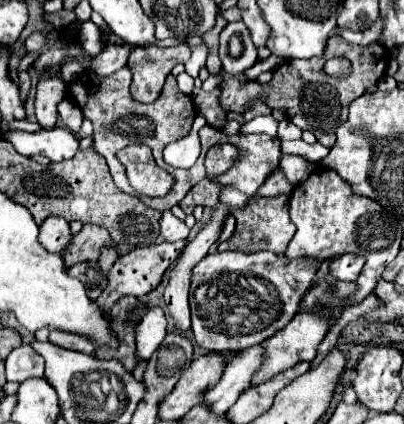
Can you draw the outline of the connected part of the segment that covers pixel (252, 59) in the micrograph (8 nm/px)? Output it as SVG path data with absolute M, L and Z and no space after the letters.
M229 22L221 32L219 58L223 72L229 76L243 74L257 62L257 48L251 42L251 34L243 22Z

